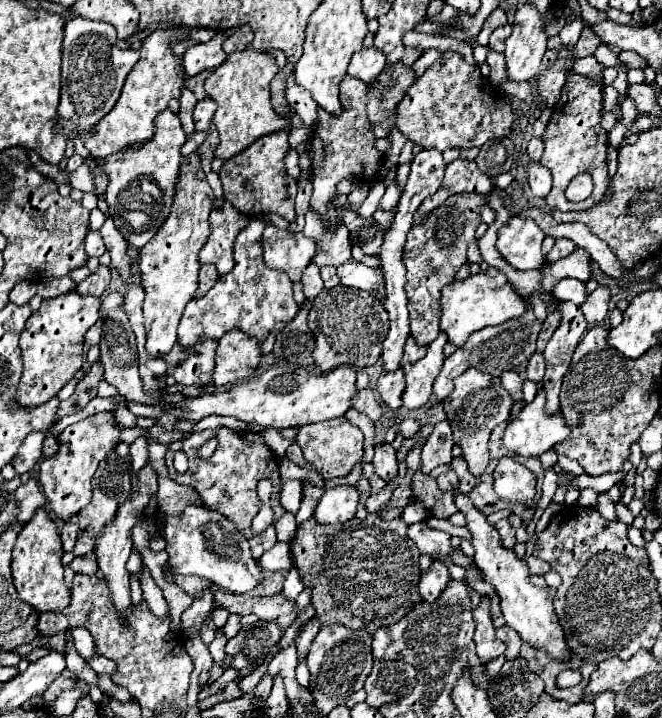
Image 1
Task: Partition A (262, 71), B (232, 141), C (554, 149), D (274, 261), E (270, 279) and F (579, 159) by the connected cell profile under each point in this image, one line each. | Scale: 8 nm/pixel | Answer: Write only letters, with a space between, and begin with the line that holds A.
A B
C F
D
E

